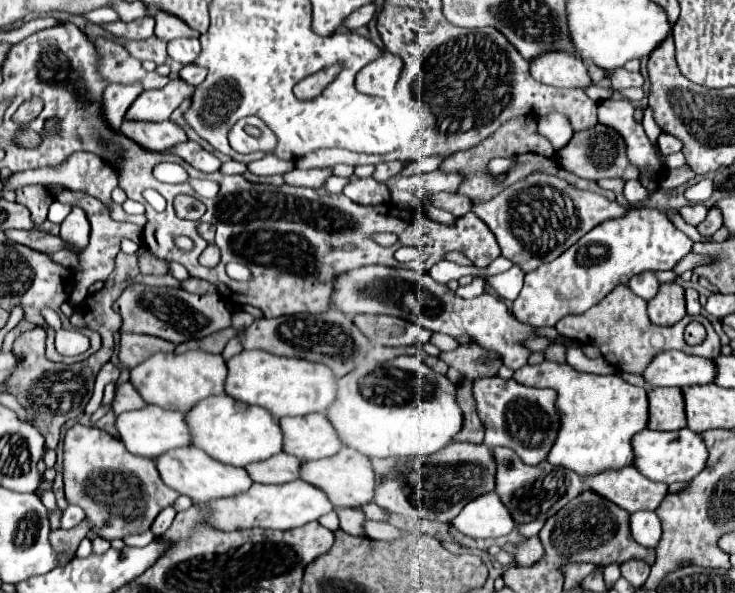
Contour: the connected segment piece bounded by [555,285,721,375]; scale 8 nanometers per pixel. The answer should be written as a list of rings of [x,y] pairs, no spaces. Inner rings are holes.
[[[617,285],[601,303],[593,305],[589,311],[581,313],[581,315],[567,315],[563,317],[555,329],[559,331],[559,335],[573,339],[575,343],[591,343],[595,347],[599,347],[599,351],[603,353],[603,357],[617,369],[617,371],[629,371],[629,373],[637,373],[641,375],[645,365],[651,361],[651,357],[655,357],[659,351],[667,351],[667,349],[679,349],[687,355],[697,355],[697,357],[705,357],[705,359],[713,359],[719,355],[719,337],[713,331],[711,323],[707,321],[707,317],[697,315],[685,315],[681,321],[677,321],[671,327],[659,327],[655,323],[649,321],[647,315],[647,301],[637,297],[635,293],[631,293],[627,289],[627,285]],[[691,321],[699,321],[705,325],[707,329],[707,337],[703,343],[699,345],[687,345],[683,341],[683,329],[691,323]]]

